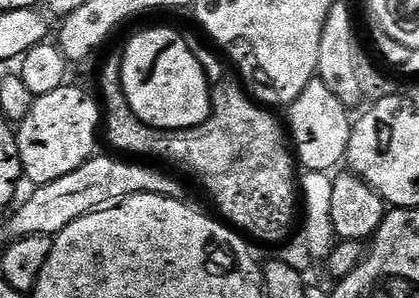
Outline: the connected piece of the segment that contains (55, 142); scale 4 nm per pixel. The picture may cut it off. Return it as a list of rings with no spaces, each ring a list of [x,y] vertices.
[[[66,84],[55,88],[55,92],[36,95],[31,112],[16,127],[22,175],[39,187],[59,180],[59,176],[67,176],[67,172],[75,172],[79,164],[94,157],[102,122],[98,99],[77,86]]]

